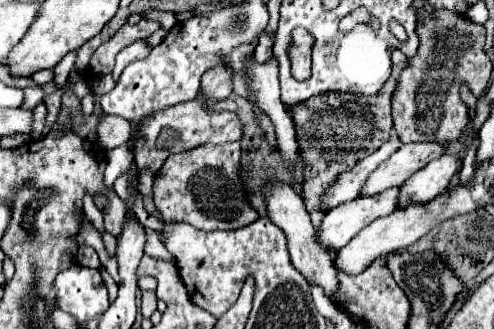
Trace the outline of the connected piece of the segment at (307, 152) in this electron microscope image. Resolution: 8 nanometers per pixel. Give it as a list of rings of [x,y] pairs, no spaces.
[[[398,52],[398,60],[392,68],[390,80],[384,84],[382,92],[372,98],[358,98],[354,94],[322,94],[300,108],[294,106],[288,112],[292,114],[294,128],[296,128],[296,140],[302,150],[302,156],[306,158],[306,182],[302,190],[302,200],[306,204],[306,210],[312,218],[312,224],[318,228],[322,222],[320,212],[320,196],[324,190],[346,170],[350,170],[358,160],[370,156],[374,150],[378,150],[390,136],[392,128],[392,94],[398,86],[400,72],[406,68],[408,58]]]

